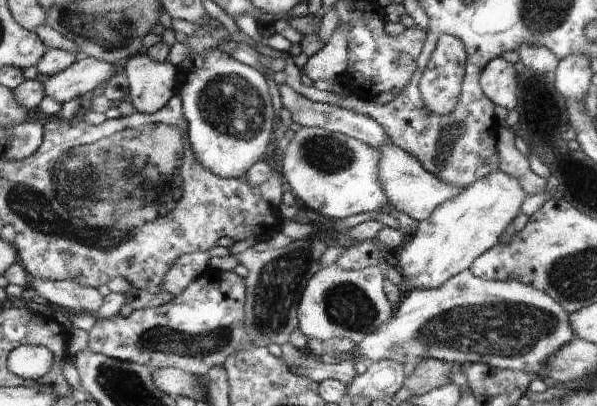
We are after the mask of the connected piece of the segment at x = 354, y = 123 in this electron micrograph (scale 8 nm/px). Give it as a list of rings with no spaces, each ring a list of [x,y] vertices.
[[[285,83],[280,85],[280,92],[283,107],[291,114],[293,123],[297,123],[301,125],[301,127],[318,127],[330,133],[340,133],[355,138],[371,146],[371,148],[377,148],[379,150],[383,148],[385,144],[391,142],[389,136],[387,136],[387,132],[369,116],[339,108],[339,106],[331,106],[329,104],[308,100]]]

